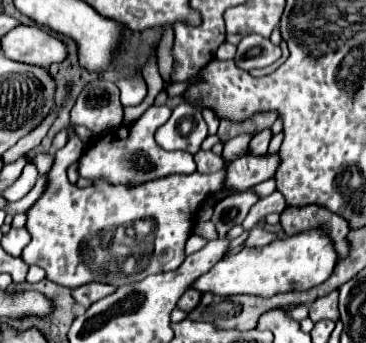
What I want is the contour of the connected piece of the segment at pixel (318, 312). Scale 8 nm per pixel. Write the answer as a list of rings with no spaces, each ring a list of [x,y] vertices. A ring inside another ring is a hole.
[[[337,289],[317,301],[311,303],[309,307],[309,317],[311,321],[321,321],[321,319],[333,319],[339,321],[339,307],[337,307]]]

